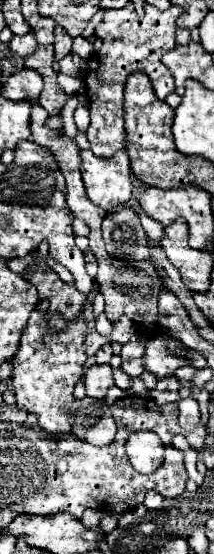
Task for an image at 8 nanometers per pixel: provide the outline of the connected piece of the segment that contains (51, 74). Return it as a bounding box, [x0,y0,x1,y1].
[25,57,67,115]

